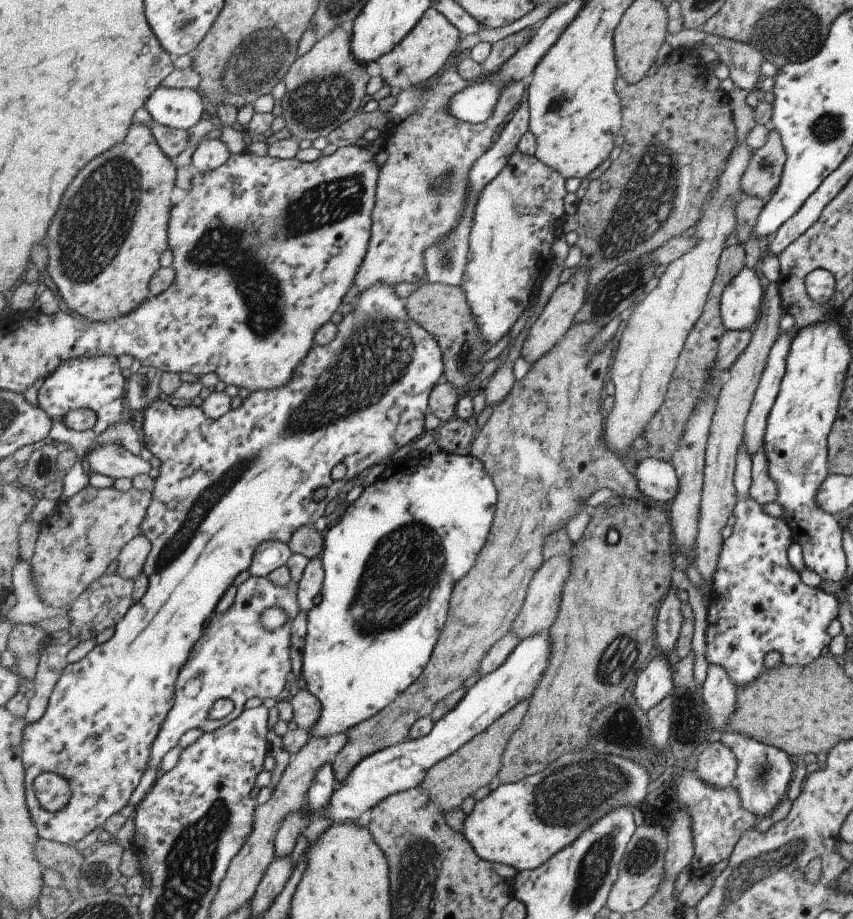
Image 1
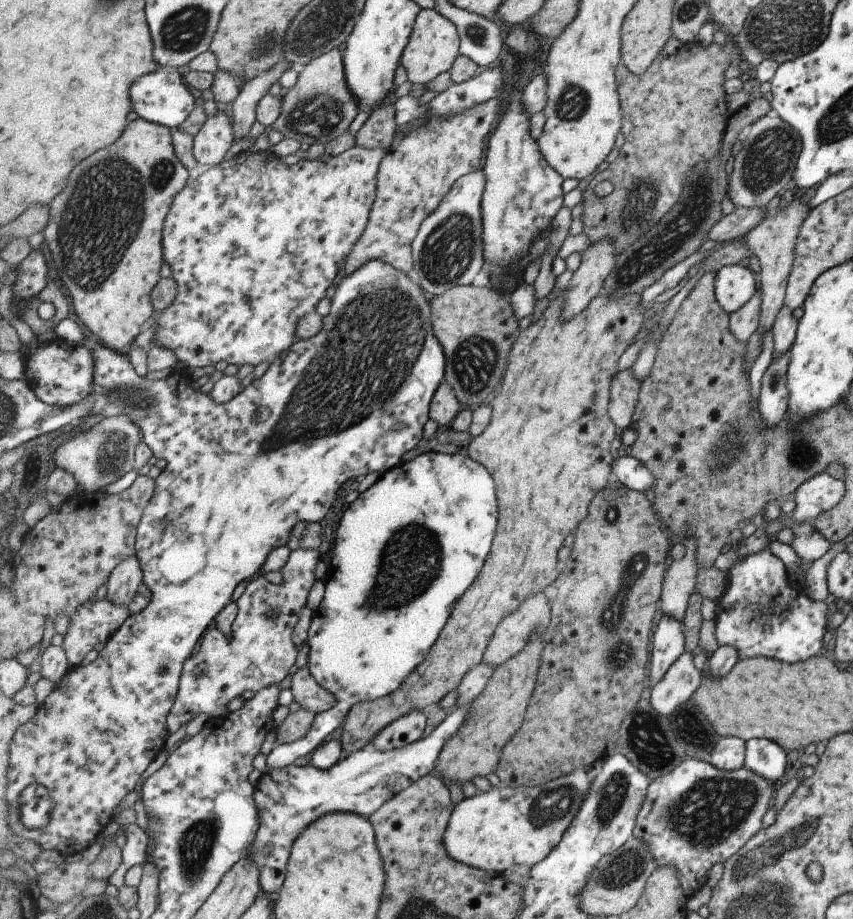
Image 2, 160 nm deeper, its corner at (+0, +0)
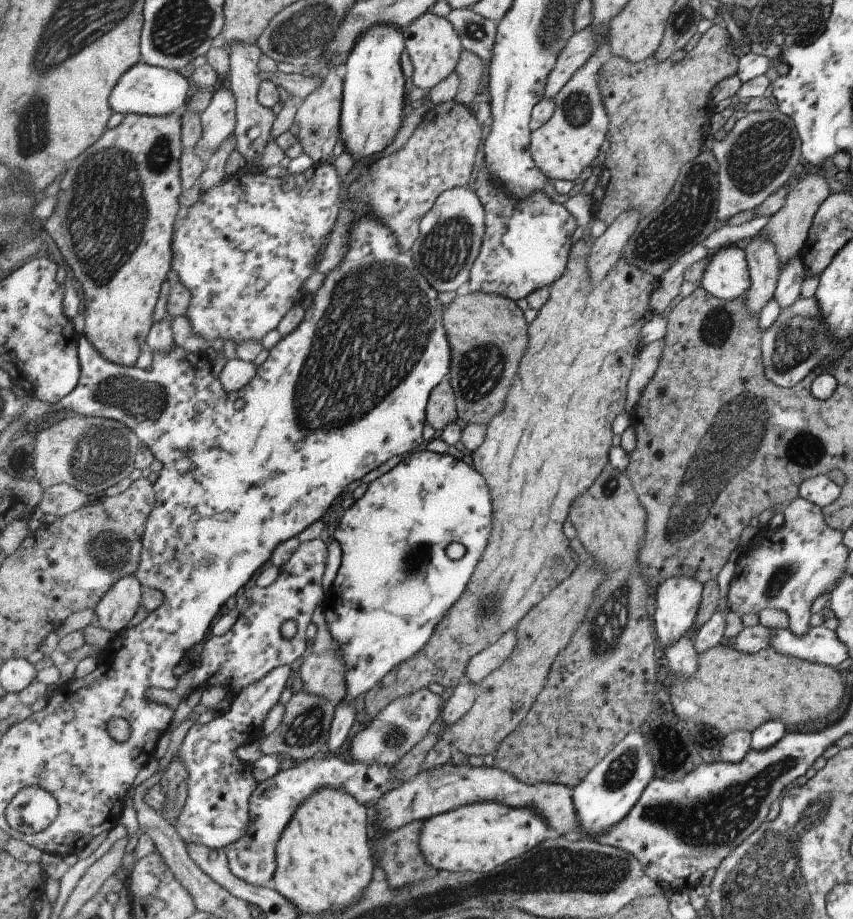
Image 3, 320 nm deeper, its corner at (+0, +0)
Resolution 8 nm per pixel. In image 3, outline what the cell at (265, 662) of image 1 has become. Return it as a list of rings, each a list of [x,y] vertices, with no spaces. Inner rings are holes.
[[[320,539],[305,541],[295,551],[291,560],[280,568],[277,580],[266,587],[257,584],[247,586],[243,593],[250,601],[239,620],[223,636],[206,639],[201,654],[197,658],[200,666],[179,675],[179,684],[175,690],[153,687],[145,692],[145,700],[151,703],[167,704],[176,709],[191,686],[224,686],[231,693],[239,692],[250,684],[264,679],[274,668],[284,664],[293,664],[299,656],[304,656],[308,628],[314,623],[319,607],[323,608],[327,592],[323,590],[323,574],[327,566],[329,550]],[[287,620],[295,620],[297,634],[289,639],[281,634],[281,628]]]

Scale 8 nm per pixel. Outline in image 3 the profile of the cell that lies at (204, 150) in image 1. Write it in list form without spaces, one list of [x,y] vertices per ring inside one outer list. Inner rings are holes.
[[[222,87],[214,92],[209,108],[201,115],[203,147],[215,148],[231,134],[235,134],[237,101],[231,88]]]

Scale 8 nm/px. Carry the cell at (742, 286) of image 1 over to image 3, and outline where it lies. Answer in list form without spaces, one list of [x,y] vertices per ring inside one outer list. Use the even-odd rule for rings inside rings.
[[[727,245],[708,254],[700,285],[714,297],[730,301],[745,294],[750,283],[743,250]]]

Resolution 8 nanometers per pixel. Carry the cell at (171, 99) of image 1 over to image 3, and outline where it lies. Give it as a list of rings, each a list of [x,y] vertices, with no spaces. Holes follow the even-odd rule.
[[[141,60],[121,77],[110,96],[110,105],[114,112],[125,115],[166,115],[175,111],[183,113],[193,88],[190,78],[181,76],[179,72]]]

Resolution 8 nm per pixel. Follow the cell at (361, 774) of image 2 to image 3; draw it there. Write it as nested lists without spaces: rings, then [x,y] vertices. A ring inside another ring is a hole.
[[[337,756],[323,760],[320,760],[317,757],[301,762],[301,765],[298,767],[281,771],[265,782],[258,783],[251,798],[251,823],[249,823],[248,831],[241,839],[236,840],[233,844],[228,844],[228,847],[225,848],[232,873],[235,874],[235,876],[241,877],[249,884],[257,885],[258,887],[269,886],[270,880],[273,878],[277,866],[277,845],[284,834],[284,830],[288,827],[289,822],[291,822],[293,815],[296,815],[300,804],[304,803],[305,799],[308,799],[313,792],[317,790],[317,788],[327,785],[349,792],[349,794],[353,795],[361,804],[371,804],[371,802],[375,802],[377,804],[386,792],[389,792],[391,789],[397,787],[397,779],[392,778],[392,768],[393,767],[388,767],[387,765],[364,765],[355,760],[347,762],[345,758],[337,758]]]

